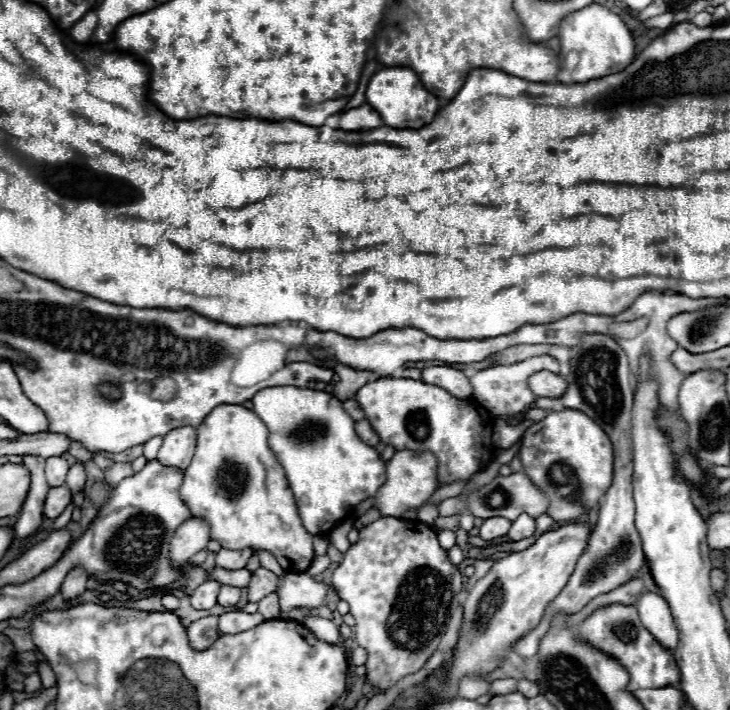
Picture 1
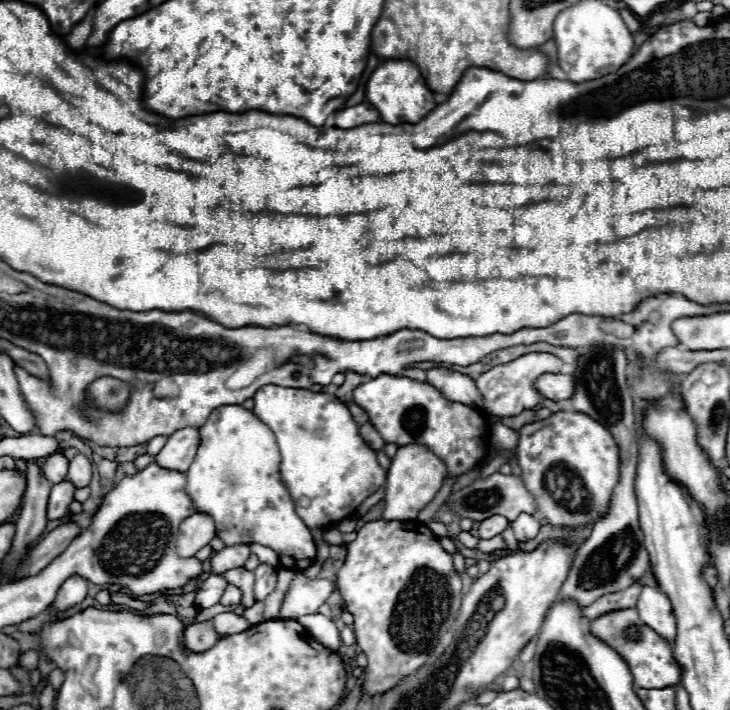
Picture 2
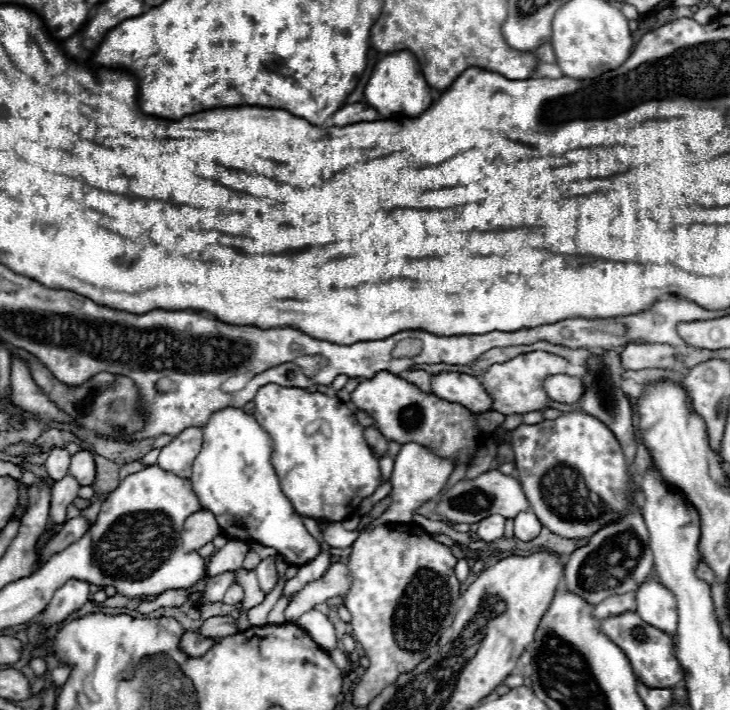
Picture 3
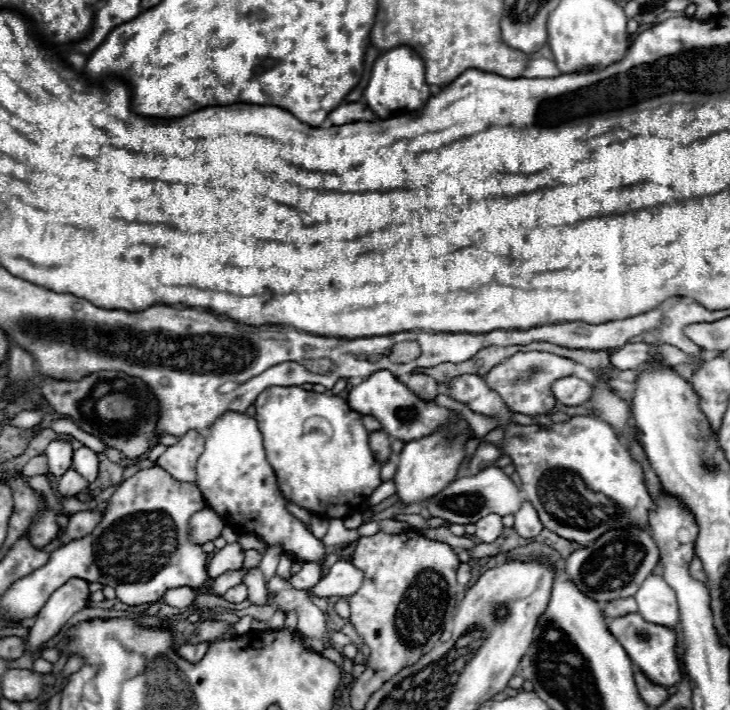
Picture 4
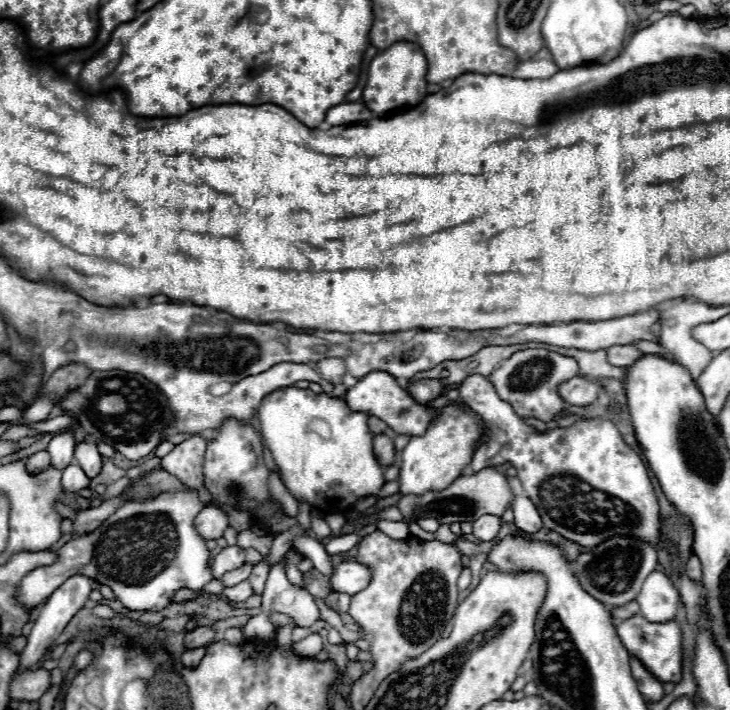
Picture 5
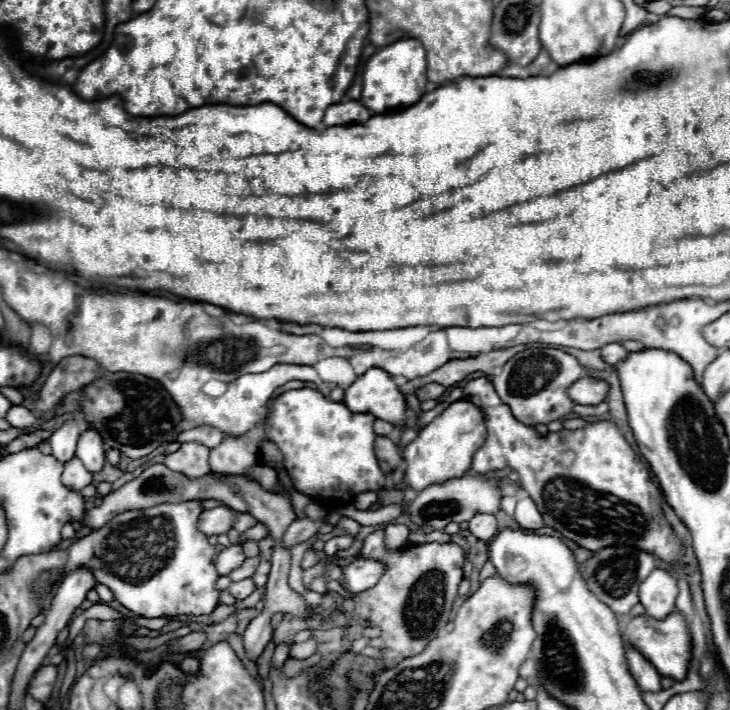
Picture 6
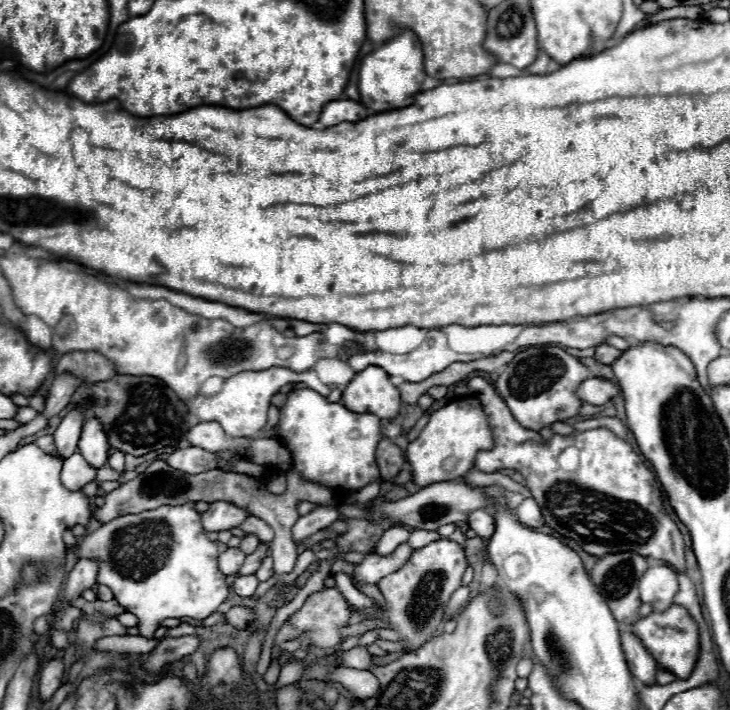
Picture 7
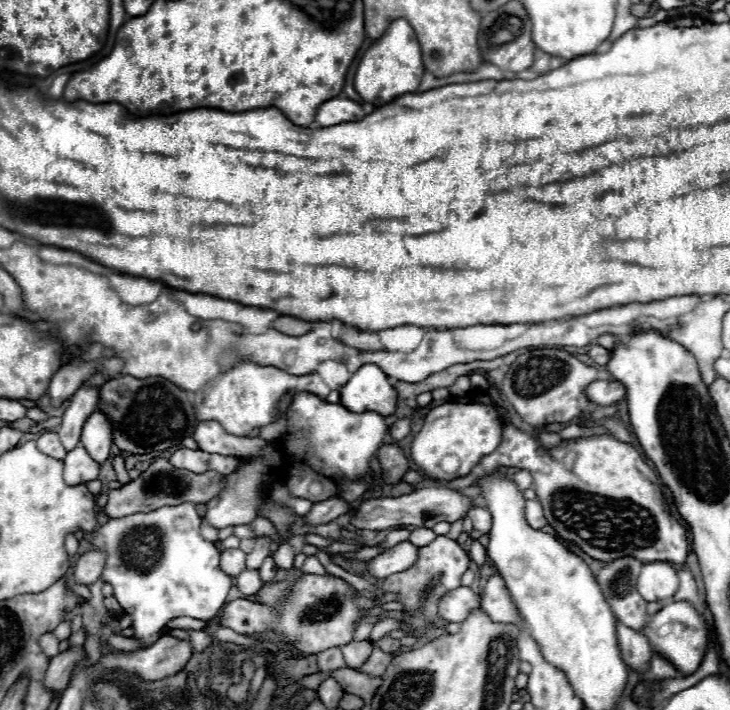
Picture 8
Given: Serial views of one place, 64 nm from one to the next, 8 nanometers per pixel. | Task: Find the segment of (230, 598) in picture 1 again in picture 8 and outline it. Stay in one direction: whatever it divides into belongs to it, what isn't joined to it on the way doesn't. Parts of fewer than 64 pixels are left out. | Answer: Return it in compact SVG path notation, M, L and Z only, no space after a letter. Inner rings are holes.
M244 570L242 574L236 576L236 588L246 594L246 596L252 596L256 594L260 588L262 588L262 578L258 574L258 570Z

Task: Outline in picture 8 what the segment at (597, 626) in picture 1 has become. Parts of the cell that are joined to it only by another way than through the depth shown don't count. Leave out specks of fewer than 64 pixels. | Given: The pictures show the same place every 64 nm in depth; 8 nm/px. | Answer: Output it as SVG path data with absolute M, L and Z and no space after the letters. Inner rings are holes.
M688 600L668 602L660 612L652 616L648 628L644 628L642 634L646 634L648 642L684 674L692 674L698 670L710 642L708 622Z

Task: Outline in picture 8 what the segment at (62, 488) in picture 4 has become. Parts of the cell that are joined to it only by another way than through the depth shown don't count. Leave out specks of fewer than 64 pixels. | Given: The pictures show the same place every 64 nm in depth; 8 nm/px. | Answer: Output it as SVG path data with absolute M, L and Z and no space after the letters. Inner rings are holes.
M82 444L70 450L64 458L64 480L68 484L82 484L96 480L98 472L100 472L100 464L92 460L92 456L86 452Z

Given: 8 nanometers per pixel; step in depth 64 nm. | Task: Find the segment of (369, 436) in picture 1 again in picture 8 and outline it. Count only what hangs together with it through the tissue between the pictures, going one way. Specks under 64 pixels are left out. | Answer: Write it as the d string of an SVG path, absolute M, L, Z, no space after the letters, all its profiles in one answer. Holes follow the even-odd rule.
M382 444L378 450L378 460L382 468L382 480L386 484L398 484L408 472L408 460L396 444Z

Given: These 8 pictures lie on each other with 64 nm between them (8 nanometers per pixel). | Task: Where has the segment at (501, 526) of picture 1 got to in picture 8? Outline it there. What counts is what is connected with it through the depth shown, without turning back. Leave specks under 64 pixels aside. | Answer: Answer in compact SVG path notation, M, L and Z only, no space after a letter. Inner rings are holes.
M474 506L474 508L470 508L470 510L468 510L468 514L466 514L466 516L472 520L474 530L484 532L484 534L488 534L488 532L490 532L490 526L492 526L492 516L490 516L490 512L488 512L486 508Z

